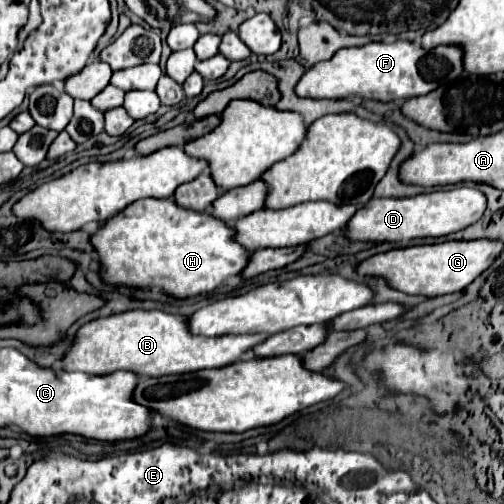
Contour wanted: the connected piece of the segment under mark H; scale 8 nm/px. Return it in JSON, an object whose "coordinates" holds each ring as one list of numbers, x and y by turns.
{"coordinates":[[141,199,117,213,91,237,101,259,101,275,111,285,163,287,173,297,215,291,225,279,243,273,251,251,235,241,235,227,207,211,189,211,169,199]]}

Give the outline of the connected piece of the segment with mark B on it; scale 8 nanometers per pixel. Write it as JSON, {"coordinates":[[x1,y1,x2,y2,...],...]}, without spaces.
{"coordinates":[[133,309,111,317,95,319,83,325,77,333,77,341,63,359,65,371,85,371,105,375,109,371,135,371,139,377,161,377,173,373,189,373,213,367,225,367,239,361,245,353,253,351,257,343,269,339,267,333,253,335,219,335,205,337,195,335,189,329,187,315,173,315,159,309]]}

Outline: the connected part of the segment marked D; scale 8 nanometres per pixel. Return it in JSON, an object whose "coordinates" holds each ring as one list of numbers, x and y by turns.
{"coordinates":[[455,187,449,191,435,191,403,199,371,199,367,207,359,209,347,225,347,237,351,241,375,241,375,243,399,243,417,237,443,237,461,231,485,213,485,193,475,187]]}

